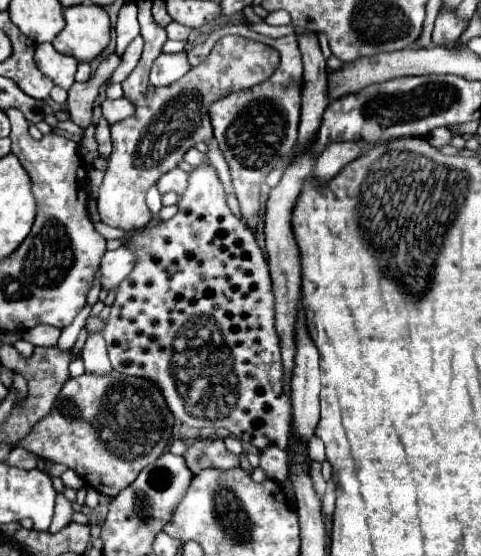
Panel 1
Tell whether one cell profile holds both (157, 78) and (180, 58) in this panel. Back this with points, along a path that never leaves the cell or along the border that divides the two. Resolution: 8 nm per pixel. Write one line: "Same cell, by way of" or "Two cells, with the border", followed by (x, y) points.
Same cell, by way of (170, 71)

